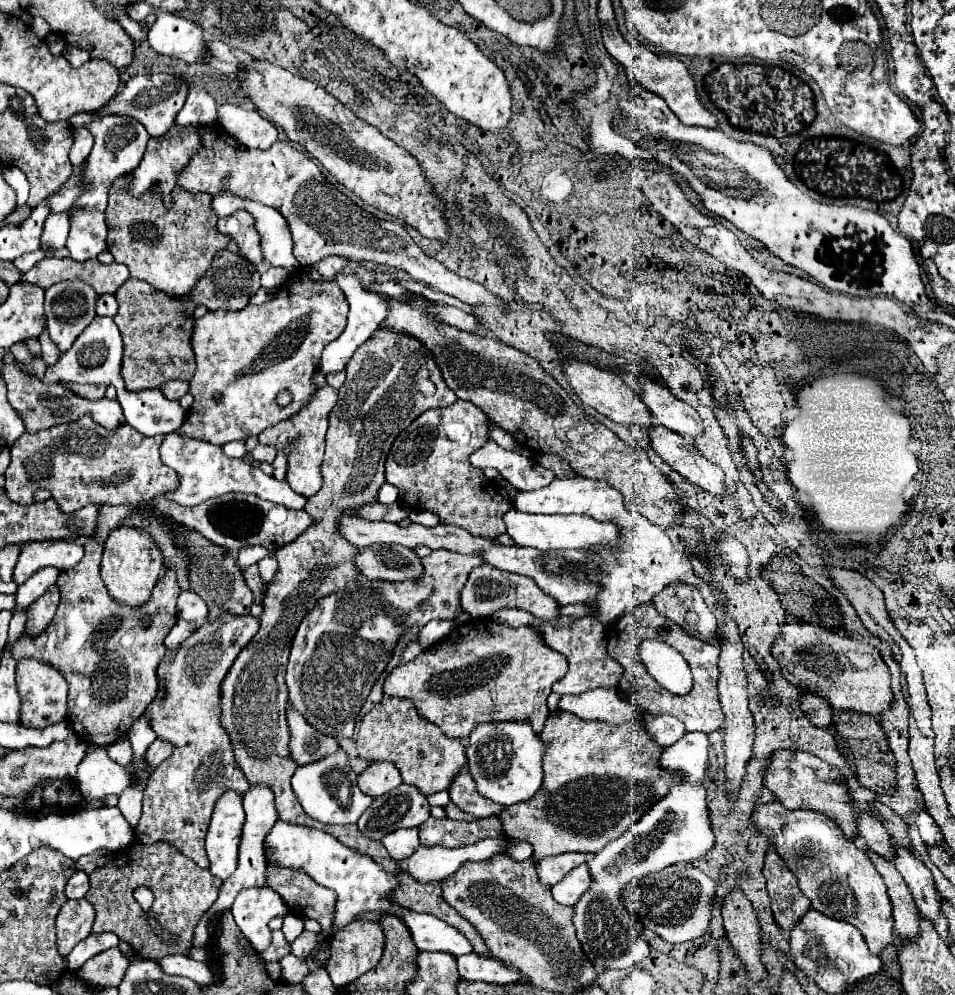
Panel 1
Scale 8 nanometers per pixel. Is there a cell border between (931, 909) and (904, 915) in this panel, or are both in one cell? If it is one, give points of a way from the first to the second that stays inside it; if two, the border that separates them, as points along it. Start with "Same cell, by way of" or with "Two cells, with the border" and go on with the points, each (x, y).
Two cells, with the border (894, 862), (895, 867), (901, 872), (905, 883), (907, 883), (908, 888), (913, 894), (913, 899), (920, 911), (920, 916)

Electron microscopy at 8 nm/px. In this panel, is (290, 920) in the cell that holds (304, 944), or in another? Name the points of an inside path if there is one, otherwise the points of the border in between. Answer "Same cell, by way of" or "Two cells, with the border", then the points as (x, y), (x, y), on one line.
Two cells, with the border (291, 944), (305, 930)

